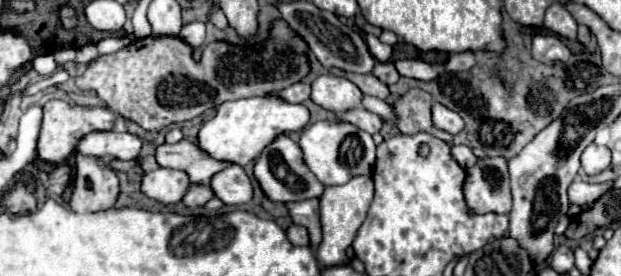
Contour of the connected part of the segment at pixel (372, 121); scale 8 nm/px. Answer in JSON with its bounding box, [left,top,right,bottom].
[339,107,383,135]

